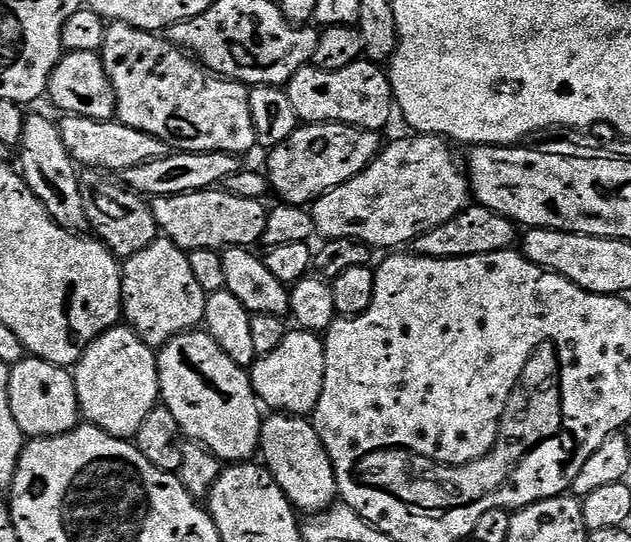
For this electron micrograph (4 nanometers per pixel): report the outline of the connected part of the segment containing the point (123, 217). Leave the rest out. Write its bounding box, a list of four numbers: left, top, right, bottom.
[79,169,161,261]

